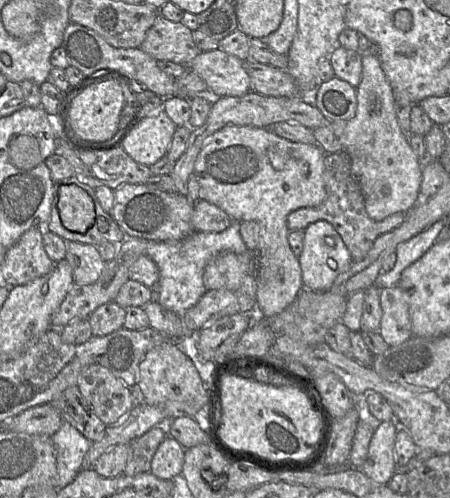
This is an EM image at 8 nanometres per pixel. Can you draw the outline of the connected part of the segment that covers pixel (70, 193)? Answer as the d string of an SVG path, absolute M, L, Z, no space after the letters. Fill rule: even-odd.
M61 185L57 204L62 224L68 230L85 232L95 223L94 199L78 185Z

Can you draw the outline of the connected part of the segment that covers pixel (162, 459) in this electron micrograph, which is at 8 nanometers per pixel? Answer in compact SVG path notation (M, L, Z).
M167 436L157 448L150 472L161 480L173 480L182 473L185 448L173 437Z

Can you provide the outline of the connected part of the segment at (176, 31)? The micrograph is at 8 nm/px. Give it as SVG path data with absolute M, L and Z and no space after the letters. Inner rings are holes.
M159 14L139 48L156 60L168 60L188 68L191 61L202 52L196 46L192 33L182 22L170 21Z

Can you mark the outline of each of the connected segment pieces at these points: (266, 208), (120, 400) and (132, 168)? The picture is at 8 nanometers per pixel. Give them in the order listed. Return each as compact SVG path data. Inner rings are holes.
M227 125L204 142L194 166L200 186L199 199L206 200L226 212L233 221L254 221L259 225L258 245L254 254L257 279L257 314L272 317L283 312L303 289L298 257L289 242L287 216L303 207L317 207L326 198L324 185L325 153L317 144L292 142L274 134L269 128Z
M100 364L87 366L81 372L77 386L107 427L119 423L134 407L130 387Z
M122 147L107 151L77 151L98 185L113 190L123 184L146 184L152 176L149 166L136 162Z

